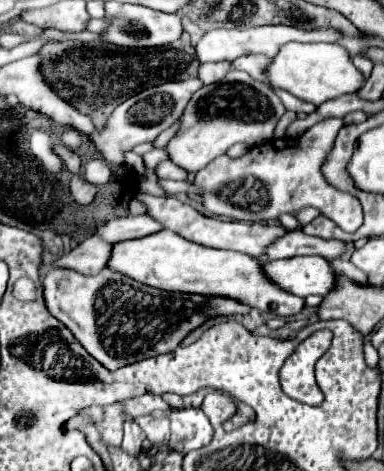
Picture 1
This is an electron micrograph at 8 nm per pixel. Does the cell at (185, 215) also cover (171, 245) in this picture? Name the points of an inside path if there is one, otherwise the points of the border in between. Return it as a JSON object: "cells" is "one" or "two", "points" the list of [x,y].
{"cells":"two","points":[[162,229],[173,231],[176,235],[185,238],[185,240],[190,240],[192,243],[201,244],[201,246],[206,246],[207,248],[230,250]]}

